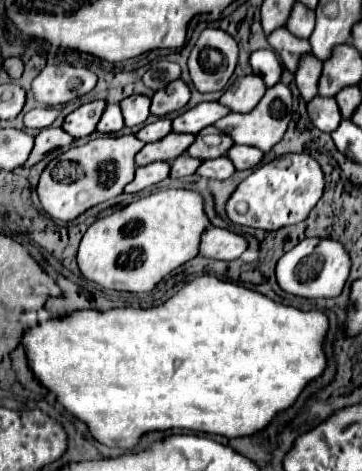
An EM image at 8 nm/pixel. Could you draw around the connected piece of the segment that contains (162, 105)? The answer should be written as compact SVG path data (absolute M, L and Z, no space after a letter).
M174 80L166 88L158 90L152 98L152 114L166 116L170 112L182 110L190 100L190 88L182 80Z

